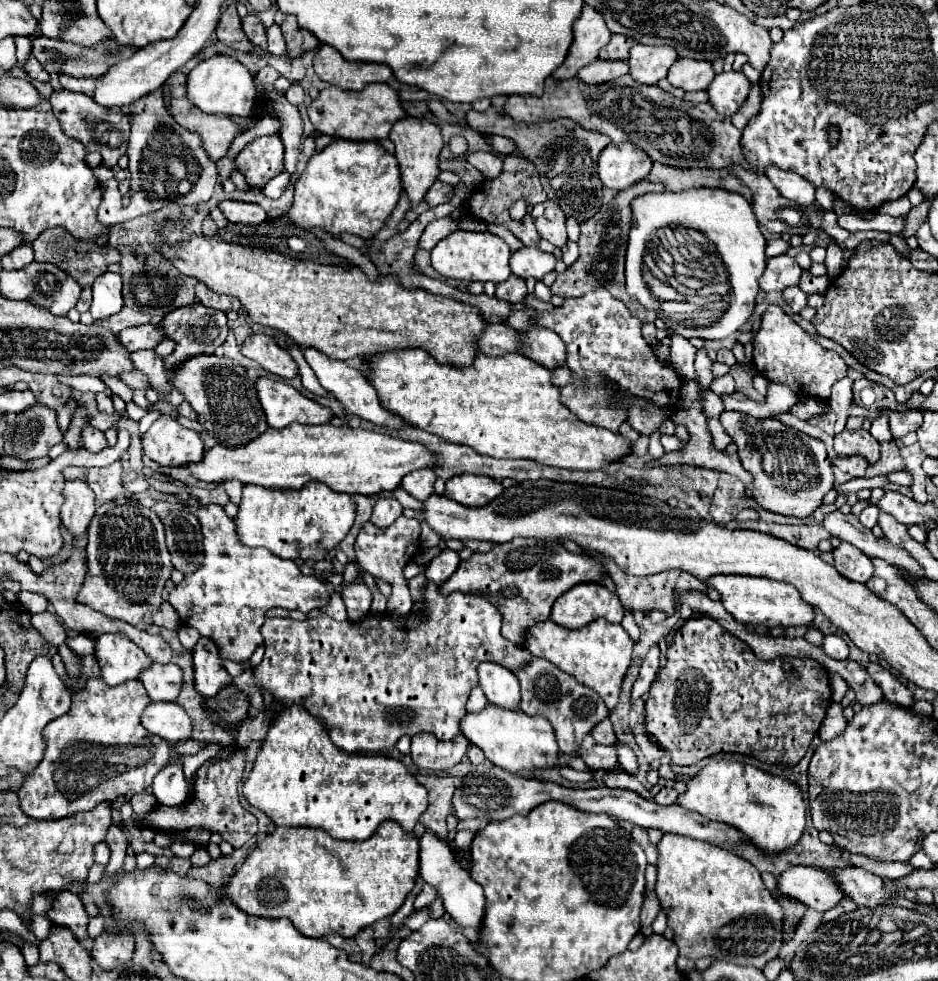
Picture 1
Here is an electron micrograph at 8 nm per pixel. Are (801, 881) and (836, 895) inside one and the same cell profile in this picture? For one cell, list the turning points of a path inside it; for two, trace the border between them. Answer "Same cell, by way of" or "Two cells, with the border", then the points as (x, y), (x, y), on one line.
Same cell, by way of (818, 889)

